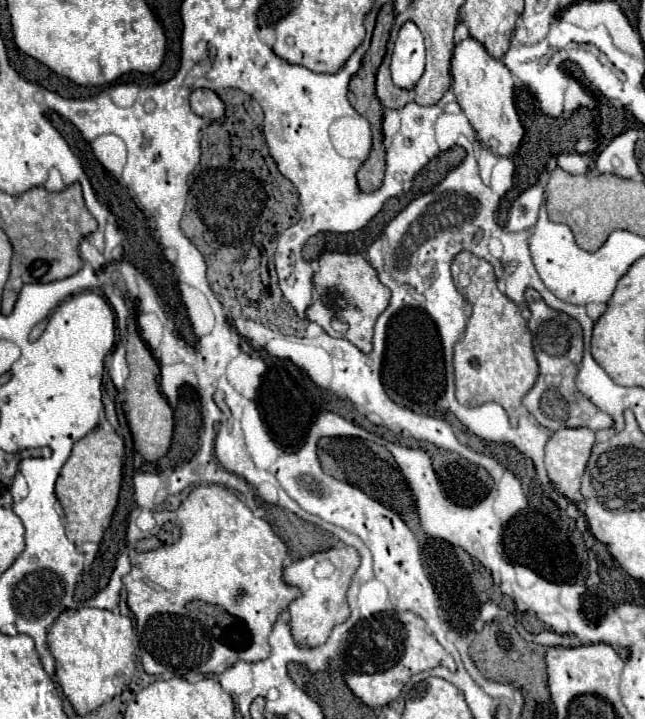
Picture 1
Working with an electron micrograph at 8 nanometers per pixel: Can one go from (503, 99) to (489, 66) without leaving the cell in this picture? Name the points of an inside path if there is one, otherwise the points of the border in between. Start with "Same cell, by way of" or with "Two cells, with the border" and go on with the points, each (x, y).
Same cell, by way of (493, 83)

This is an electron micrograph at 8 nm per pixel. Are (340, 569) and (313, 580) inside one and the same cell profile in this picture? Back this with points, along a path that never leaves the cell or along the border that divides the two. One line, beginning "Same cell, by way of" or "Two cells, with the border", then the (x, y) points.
Same cell, by way of (335, 578), (322, 585)

